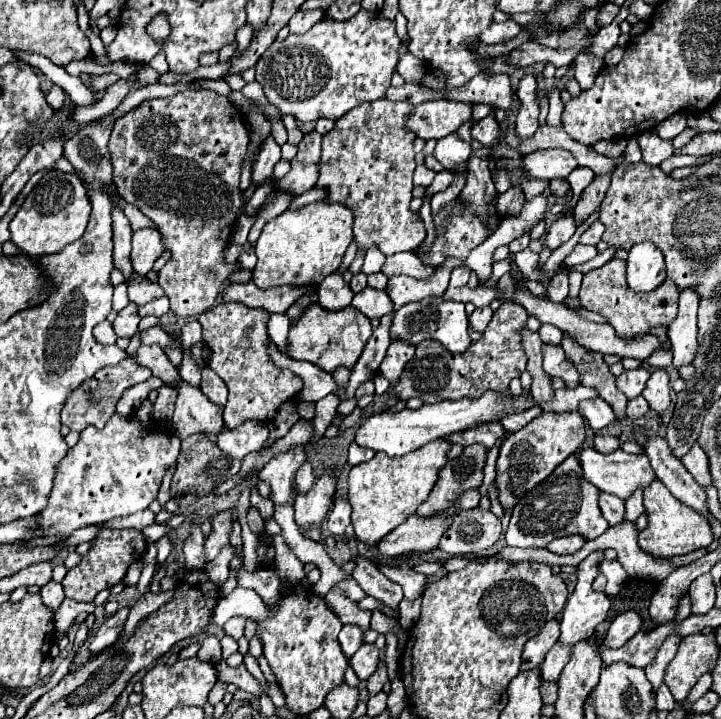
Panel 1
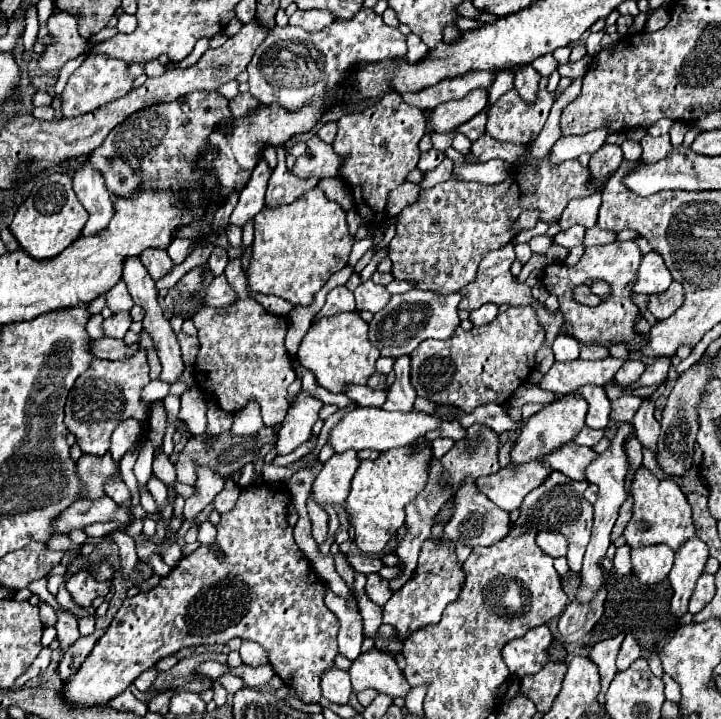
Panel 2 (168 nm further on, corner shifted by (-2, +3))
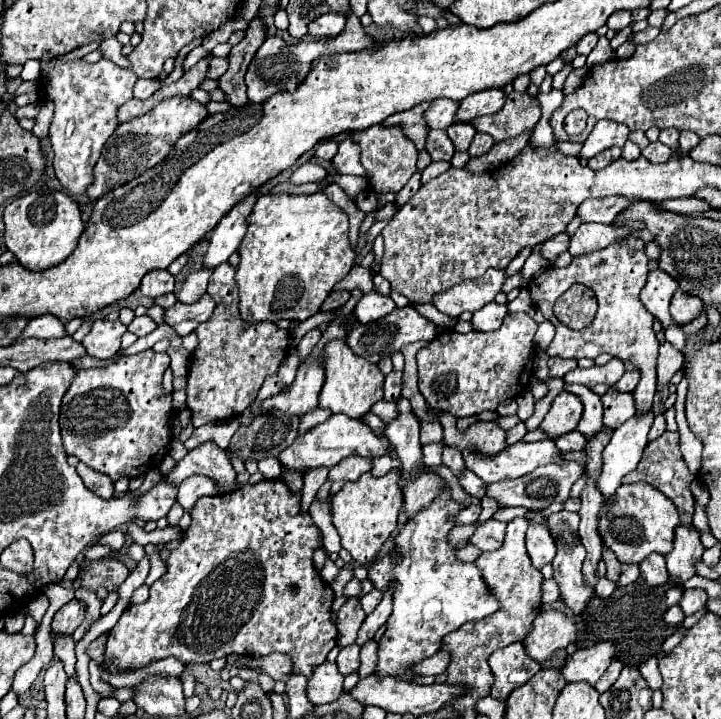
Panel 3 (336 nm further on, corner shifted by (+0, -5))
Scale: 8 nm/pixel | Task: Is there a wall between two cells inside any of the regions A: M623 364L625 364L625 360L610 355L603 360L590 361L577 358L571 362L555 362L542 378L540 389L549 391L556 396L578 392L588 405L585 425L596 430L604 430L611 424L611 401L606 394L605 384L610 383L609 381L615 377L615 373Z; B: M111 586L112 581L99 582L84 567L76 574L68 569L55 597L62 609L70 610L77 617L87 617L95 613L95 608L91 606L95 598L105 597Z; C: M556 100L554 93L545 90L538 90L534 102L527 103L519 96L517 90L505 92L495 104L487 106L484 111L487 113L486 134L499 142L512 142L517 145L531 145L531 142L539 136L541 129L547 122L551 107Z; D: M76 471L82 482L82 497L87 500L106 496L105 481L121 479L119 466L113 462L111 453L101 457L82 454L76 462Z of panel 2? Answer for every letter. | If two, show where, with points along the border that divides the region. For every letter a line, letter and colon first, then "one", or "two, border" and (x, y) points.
A: two, border (604, 387), (599, 384), (585, 384), (578, 391)
B: two, border (74, 574), (65, 583), (65, 588), (77, 605), (81, 607), (90, 606)
C: one
D: one

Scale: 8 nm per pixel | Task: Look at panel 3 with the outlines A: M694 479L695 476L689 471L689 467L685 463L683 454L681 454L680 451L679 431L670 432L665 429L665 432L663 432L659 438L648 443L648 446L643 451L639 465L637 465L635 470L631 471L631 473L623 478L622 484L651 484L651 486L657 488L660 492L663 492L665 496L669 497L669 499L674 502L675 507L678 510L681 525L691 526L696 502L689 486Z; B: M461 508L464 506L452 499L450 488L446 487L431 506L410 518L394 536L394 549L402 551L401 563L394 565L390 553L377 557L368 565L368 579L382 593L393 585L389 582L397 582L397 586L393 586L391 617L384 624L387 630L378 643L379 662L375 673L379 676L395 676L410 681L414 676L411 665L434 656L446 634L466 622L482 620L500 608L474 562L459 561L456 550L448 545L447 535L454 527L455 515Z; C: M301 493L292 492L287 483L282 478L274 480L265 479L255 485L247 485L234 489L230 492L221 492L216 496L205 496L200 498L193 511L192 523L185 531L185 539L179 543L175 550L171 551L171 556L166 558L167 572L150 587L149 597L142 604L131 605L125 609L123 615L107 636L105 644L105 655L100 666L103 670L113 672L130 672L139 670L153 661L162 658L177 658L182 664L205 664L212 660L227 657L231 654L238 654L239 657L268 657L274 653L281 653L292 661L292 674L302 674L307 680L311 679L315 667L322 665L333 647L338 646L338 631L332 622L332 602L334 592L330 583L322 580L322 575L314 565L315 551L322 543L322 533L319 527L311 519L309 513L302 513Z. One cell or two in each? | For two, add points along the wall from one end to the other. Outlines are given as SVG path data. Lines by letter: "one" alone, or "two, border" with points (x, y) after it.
A: one
B: one
C: one

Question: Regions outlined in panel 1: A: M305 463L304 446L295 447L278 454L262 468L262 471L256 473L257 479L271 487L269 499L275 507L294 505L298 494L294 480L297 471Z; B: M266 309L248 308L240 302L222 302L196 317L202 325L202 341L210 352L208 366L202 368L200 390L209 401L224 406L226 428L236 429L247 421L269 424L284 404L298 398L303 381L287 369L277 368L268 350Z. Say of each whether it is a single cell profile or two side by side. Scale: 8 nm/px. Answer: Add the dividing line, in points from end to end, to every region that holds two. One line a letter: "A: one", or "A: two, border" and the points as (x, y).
A: one
B: two, border (207, 367), (217, 375), (226, 387), (227, 398), (224, 406)

